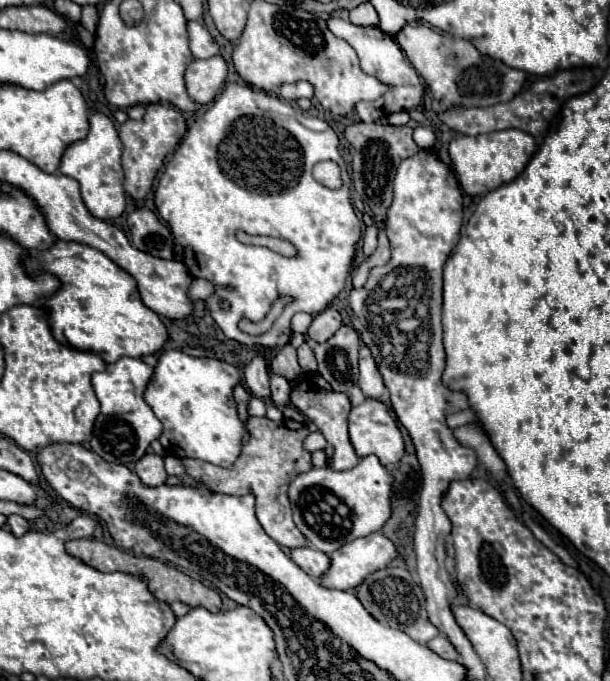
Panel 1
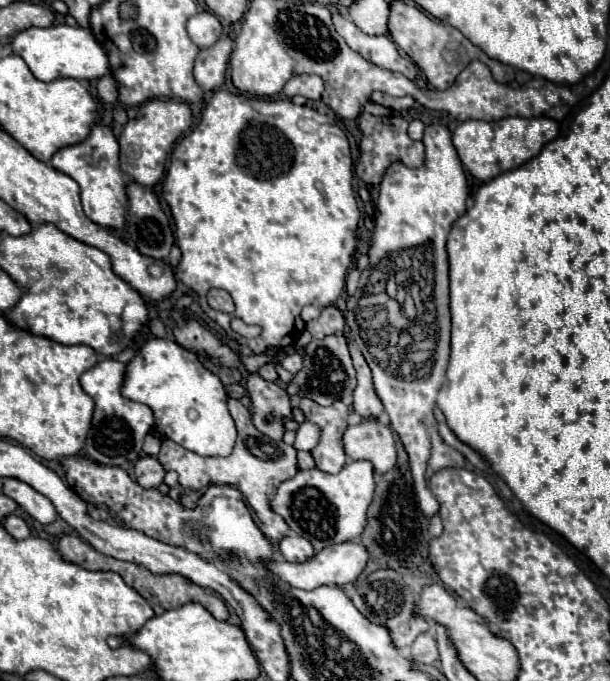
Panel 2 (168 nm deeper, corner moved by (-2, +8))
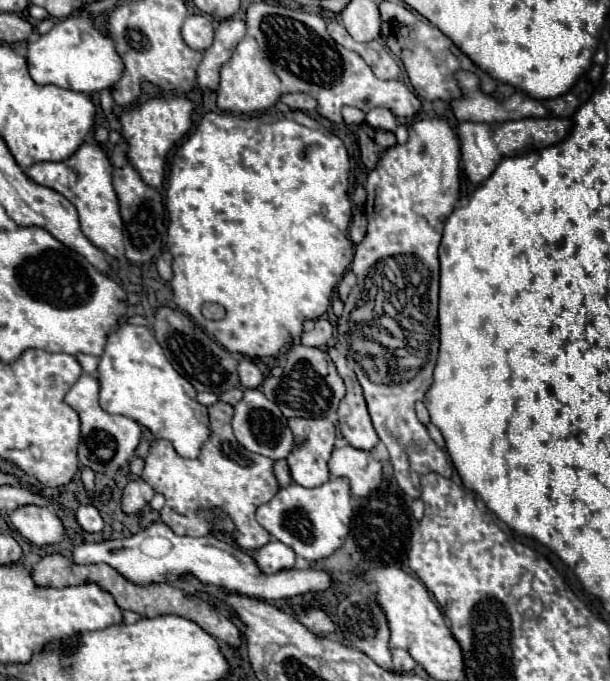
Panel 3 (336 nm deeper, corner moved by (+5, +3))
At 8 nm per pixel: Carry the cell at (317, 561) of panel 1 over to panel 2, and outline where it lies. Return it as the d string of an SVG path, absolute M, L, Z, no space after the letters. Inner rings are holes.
M288 535L280 541L280 553L286 557L290 563L304 563L316 555L314 545L298 535Z

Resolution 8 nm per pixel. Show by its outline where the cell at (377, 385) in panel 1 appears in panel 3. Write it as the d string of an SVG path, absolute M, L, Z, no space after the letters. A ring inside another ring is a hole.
M329 348L327 354L331 356L331 360L333 360L335 368L337 368L337 374L343 378L345 388L347 388L347 394L339 402L339 408L337 408L339 430L341 430L343 438L353 448L371 452L377 446L379 438L377 438L377 432L375 432L375 428L371 424L371 418L369 418L369 412L367 412L367 404L365 404L361 386L357 382L357 376L347 366L347 358L337 348Z

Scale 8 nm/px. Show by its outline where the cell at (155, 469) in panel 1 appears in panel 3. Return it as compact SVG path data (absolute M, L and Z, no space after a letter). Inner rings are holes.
M129 480L129 484L123 488L123 498L121 498L121 510L127 516L133 516L137 512L141 512L141 508L145 504L151 502L153 498L153 488L149 484L145 484L143 480Z

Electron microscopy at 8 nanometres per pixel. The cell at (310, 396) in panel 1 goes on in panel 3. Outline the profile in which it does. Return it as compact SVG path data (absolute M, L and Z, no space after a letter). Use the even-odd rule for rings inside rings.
M291 418L289 428L293 432L293 450L287 456L291 480L305 488L321 486L329 480L329 456L335 442L335 426L327 418Z

